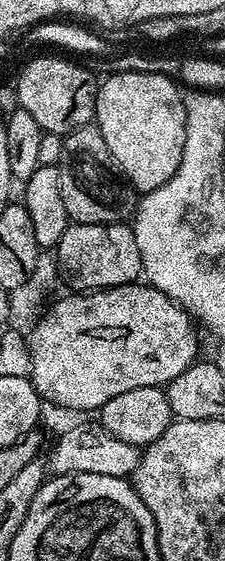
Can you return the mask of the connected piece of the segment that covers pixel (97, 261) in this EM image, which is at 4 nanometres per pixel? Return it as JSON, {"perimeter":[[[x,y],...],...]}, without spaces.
{"perimeter":[[[71,223],[64,235],[60,235],[56,258],[58,276],[70,291],[93,291],[133,285],[143,276],[140,251],[136,247],[136,235],[133,228],[126,223]]]}

